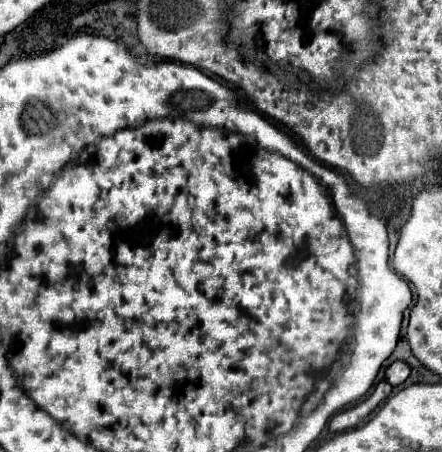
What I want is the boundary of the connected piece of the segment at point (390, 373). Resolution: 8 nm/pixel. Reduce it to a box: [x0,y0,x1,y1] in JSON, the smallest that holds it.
[386,362,410,386]

